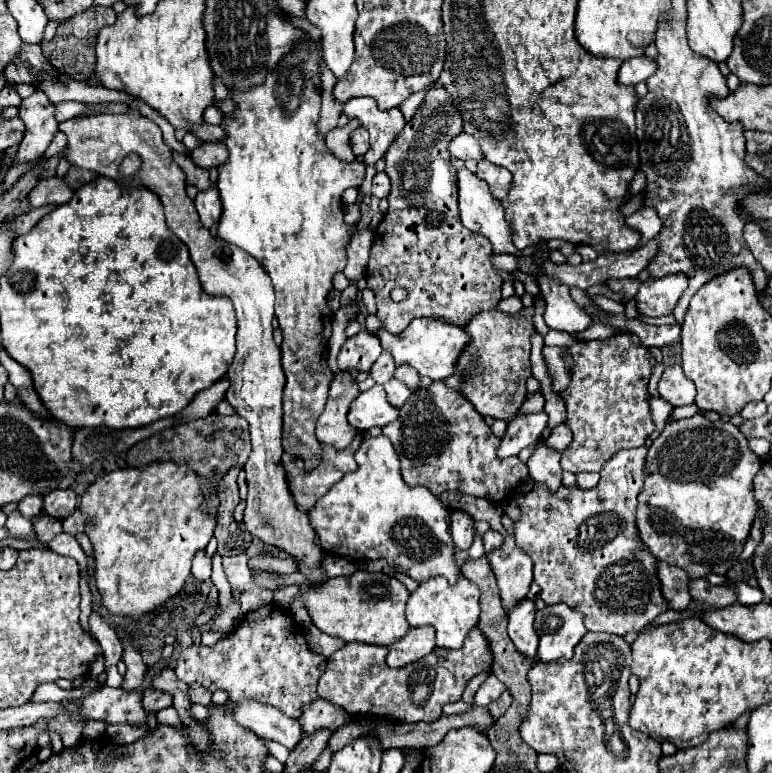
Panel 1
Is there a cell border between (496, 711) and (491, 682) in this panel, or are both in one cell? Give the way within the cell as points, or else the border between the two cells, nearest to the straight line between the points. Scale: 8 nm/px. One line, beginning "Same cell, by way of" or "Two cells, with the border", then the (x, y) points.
Two cells, with the border (487, 707), (488, 705), (490, 705), (490, 703), (496, 701), (496, 699), (499, 699), (507, 690)

